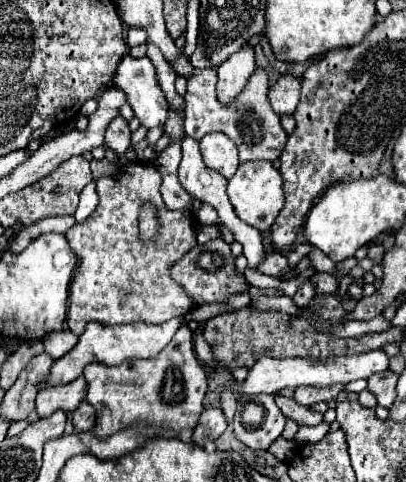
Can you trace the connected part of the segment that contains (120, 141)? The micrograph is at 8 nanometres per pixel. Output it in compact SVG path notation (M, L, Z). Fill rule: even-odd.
M122 117L114 119L112 125L108 125L106 131L106 145L110 149L116 151L116 155L122 155L128 147L130 147L130 129L128 129L128 121L124 121Z

